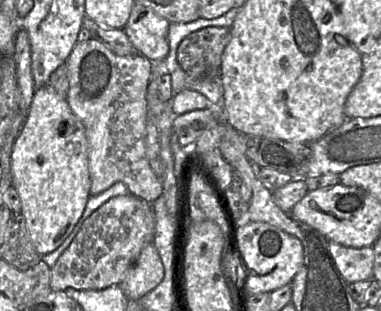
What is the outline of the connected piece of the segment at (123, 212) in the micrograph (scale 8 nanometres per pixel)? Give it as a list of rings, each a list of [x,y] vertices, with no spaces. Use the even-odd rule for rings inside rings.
[[[130,193],[111,198],[83,222],[69,247],[51,268],[50,289],[102,290],[120,285],[141,250],[153,242],[154,232],[152,203]]]

